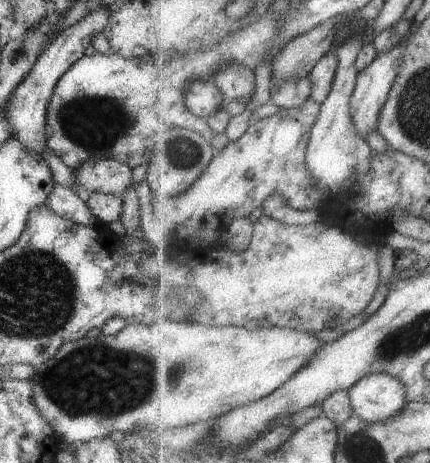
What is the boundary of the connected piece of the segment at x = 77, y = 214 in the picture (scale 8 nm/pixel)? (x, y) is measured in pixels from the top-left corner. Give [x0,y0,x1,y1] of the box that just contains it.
[45,184,99,227]

